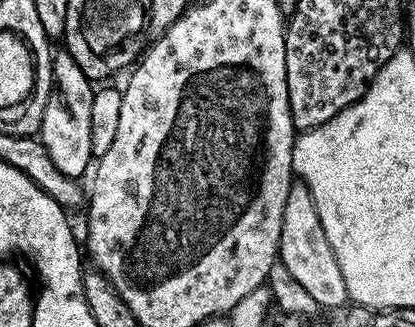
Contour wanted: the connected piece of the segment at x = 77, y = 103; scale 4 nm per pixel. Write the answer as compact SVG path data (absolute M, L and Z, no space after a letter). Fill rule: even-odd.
M66 50L57 51L54 56L55 63L59 65L58 80L60 88L68 96L76 96L72 104L64 100L53 99L42 108L44 117L40 120L40 133L38 139L44 144L47 154L62 174L75 178L83 177L83 172L93 163L92 143L90 142L90 106L91 99L83 100L80 95L88 88L88 80L84 77L85 69L79 64L72 63L72 56ZM60 64L64 64L60 68Z

